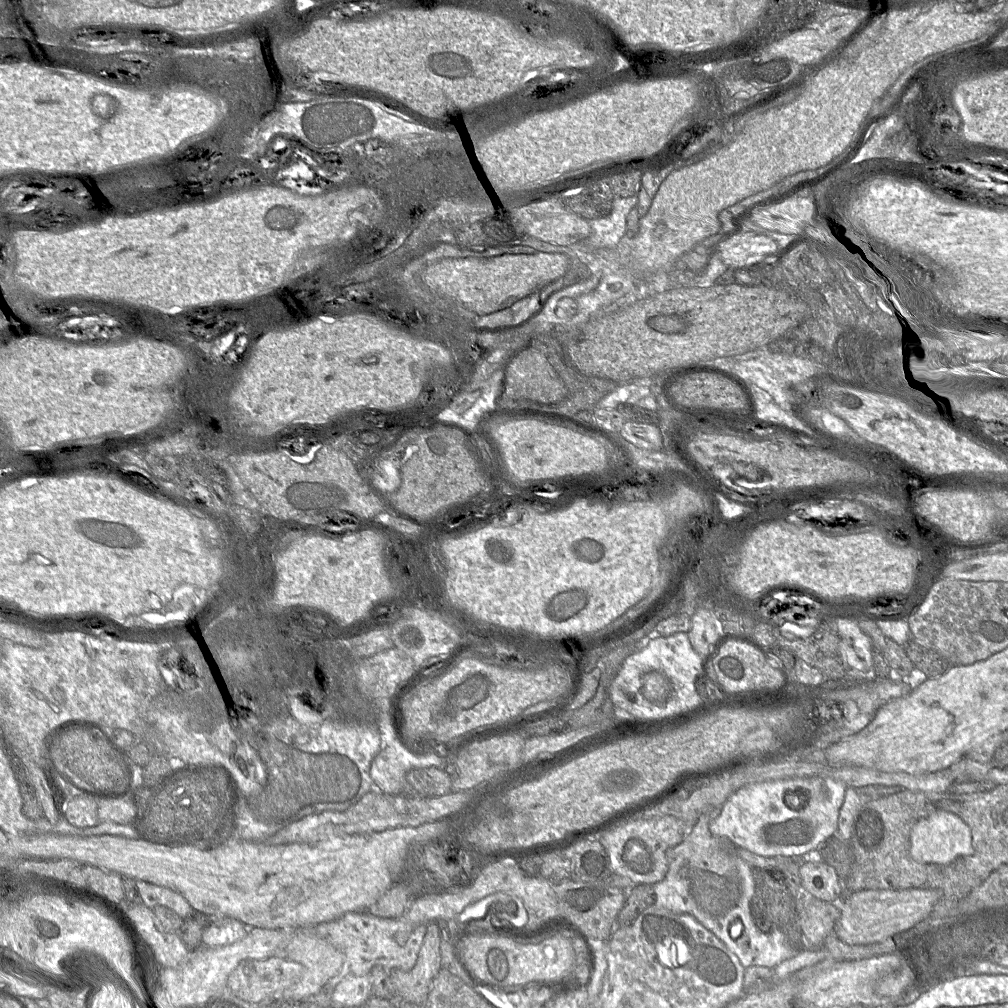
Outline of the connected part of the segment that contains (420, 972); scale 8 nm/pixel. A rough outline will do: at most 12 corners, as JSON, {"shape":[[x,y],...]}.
{"shape":[[439,922],[417,961],[390,971],[392,1000],[423,1004],[441,969]]}

